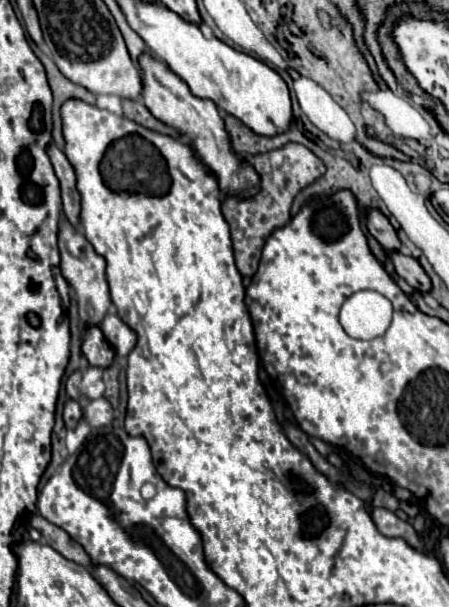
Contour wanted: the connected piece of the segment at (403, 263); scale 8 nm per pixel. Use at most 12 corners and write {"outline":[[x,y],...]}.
{"outline":[[390,251],[396,273],[416,291],[430,291],[430,279],[414,257]]}

